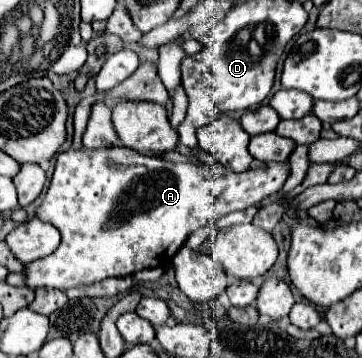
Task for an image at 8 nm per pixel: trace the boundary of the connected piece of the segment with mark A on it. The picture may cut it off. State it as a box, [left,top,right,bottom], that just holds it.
[25,147,291,289]

